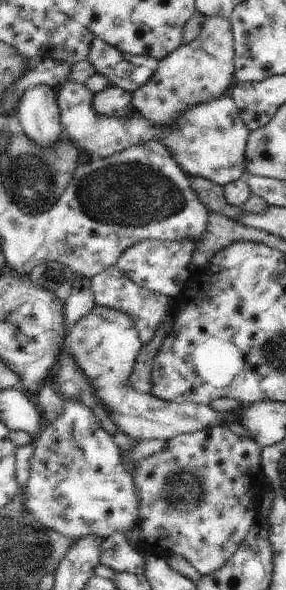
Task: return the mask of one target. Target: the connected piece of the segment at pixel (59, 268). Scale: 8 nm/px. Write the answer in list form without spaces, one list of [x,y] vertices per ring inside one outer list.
[[[53,261],[37,266],[30,274],[29,278],[35,284],[53,292],[63,304],[73,292],[73,282],[75,282],[75,273],[61,262]]]

